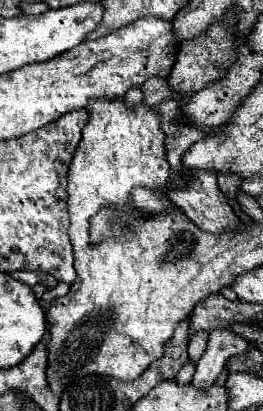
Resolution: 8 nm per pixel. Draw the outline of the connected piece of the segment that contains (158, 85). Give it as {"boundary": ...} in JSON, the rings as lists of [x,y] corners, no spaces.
{"boundary":[[[156,77],[156,79],[148,79],[144,85],[142,85],[142,93],[144,93],[144,103],[146,105],[158,105],[160,101],[164,99],[170,99],[174,97],[174,93],[170,93],[170,87],[168,87],[168,81],[162,79],[162,77]]]}

